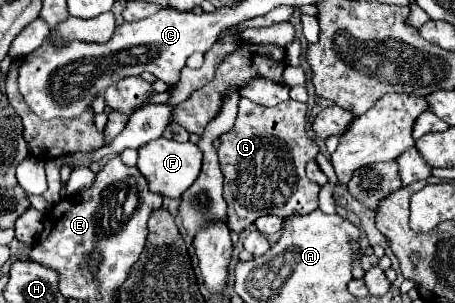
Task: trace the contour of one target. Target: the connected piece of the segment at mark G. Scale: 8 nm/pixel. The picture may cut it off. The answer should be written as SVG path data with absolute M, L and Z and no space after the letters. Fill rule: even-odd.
M245 97L239 99L235 127L219 137L219 163L225 175L223 197L227 201L227 227L231 231L241 233L265 213L289 217L317 209L321 187L305 175L305 165L317 157L319 145L307 137L305 115L307 105L293 99L271 109Z

